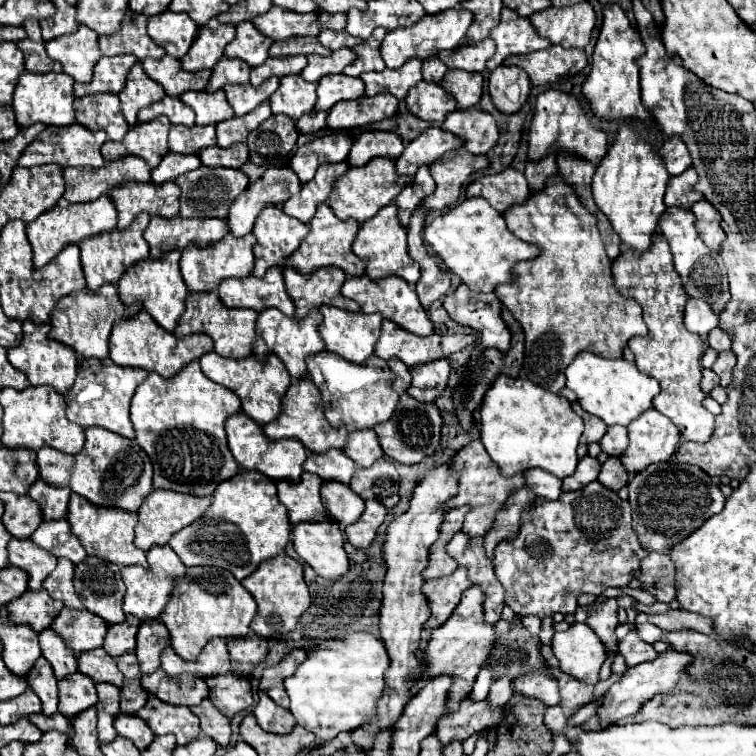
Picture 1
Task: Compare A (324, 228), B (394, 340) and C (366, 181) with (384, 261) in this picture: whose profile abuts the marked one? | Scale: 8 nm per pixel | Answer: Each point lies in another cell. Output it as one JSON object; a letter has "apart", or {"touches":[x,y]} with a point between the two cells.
{"A":{"touches":[355,253]},"B":"apart","C":{"touches":[377,213]}}

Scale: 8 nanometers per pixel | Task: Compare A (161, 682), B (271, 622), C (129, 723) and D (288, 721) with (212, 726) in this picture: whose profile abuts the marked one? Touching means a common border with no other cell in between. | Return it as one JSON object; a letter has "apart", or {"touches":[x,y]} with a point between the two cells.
{"A":{"touches":[199,703]},"B":"apart","C":"apart","D":"apart"}

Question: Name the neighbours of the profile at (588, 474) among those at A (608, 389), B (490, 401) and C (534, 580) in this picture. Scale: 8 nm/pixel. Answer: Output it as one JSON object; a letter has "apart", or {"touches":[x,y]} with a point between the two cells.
{"A":"apart","B":{"touches":[572,472]},"C":{"touches":[580,487]}}

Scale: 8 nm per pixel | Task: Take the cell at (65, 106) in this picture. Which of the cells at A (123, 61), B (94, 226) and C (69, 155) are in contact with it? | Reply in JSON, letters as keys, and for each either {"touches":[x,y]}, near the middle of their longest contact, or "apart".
{"A":{"touches":[73,91]},"B":"apart","C":{"touches":[60,126]}}

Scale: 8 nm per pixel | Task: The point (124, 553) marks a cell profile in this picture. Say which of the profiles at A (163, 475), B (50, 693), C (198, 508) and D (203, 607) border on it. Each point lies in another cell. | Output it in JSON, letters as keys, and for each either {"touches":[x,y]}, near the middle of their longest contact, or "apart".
{"A":"apart","B":"apart","C":{"touches":[134,536]},"D":"apart"}

